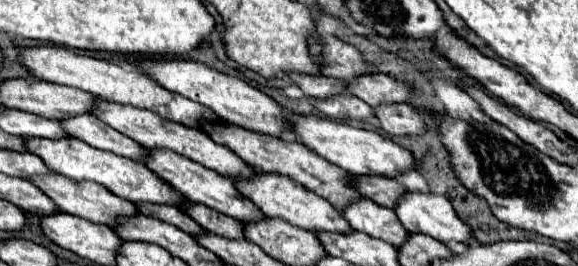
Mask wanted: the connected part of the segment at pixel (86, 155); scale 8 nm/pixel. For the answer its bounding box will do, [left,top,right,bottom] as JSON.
[24,137,182,207]

